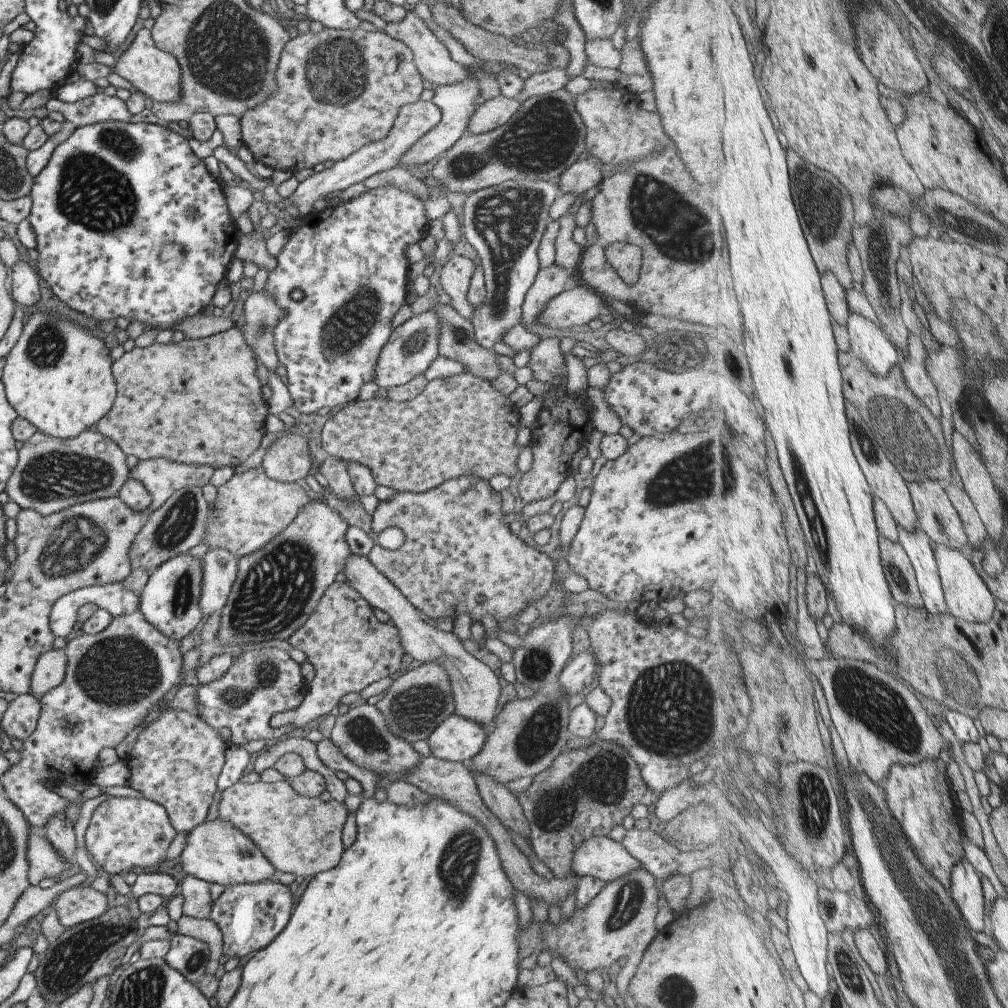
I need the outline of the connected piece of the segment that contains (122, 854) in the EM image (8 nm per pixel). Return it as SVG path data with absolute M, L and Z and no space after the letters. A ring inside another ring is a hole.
M109 797L98 804L90 815L84 833L85 848L105 876L133 868L151 870L165 862L167 846L175 838L176 832L159 804L143 797Z

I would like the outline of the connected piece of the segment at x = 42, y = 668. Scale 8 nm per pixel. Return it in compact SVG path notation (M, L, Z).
M49 650L35 662L30 678L29 694L43 696L45 692L59 686L65 678L66 656L62 650Z

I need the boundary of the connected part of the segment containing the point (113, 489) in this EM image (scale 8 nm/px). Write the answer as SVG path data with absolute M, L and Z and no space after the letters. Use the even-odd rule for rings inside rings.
M83 430L75 438L59 440L35 431L18 450L17 462L3 492L19 508L49 515L88 500L116 497L127 482L126 455L107 436L93 430Z

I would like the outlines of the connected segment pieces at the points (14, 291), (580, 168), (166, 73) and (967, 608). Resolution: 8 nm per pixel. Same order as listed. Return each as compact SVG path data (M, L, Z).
M17 259L8 279L11 298L17 305L34 306L39 301L39 274L33 264Z
M581 157L566 168L558 178L558 190L562 195L565 193L573 193L581 198L589 188L597 186L603 179L603 171L596 161L588 161Z
M141 27L137 34L127 46L127 49L115 62L113 66L104 66L89 62L89 64L77 64L73 70L85 81L94 82L97 78L106 78L111 72L117 76L125 78L135 90L145 94L150 102L179 102L179 92L181 92L181 70L179 64L167 52L161 52L155 48L149 29Z
M945 544L935 545L935 558L939 564L939 572L949 607L949 613L961 620L971 623L986 623L995 614L995 595L977 572L975 564L963 550L949 548Z

